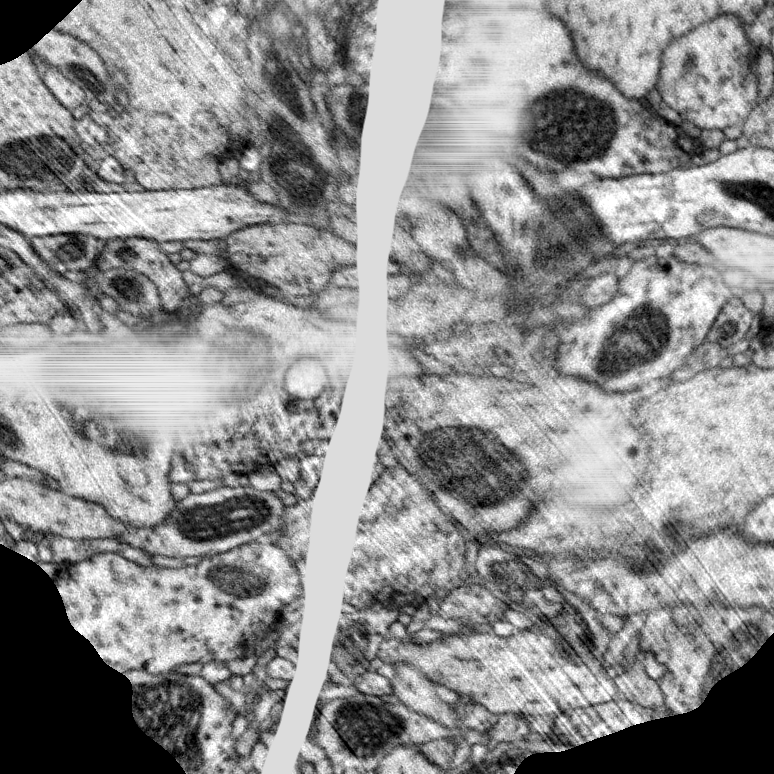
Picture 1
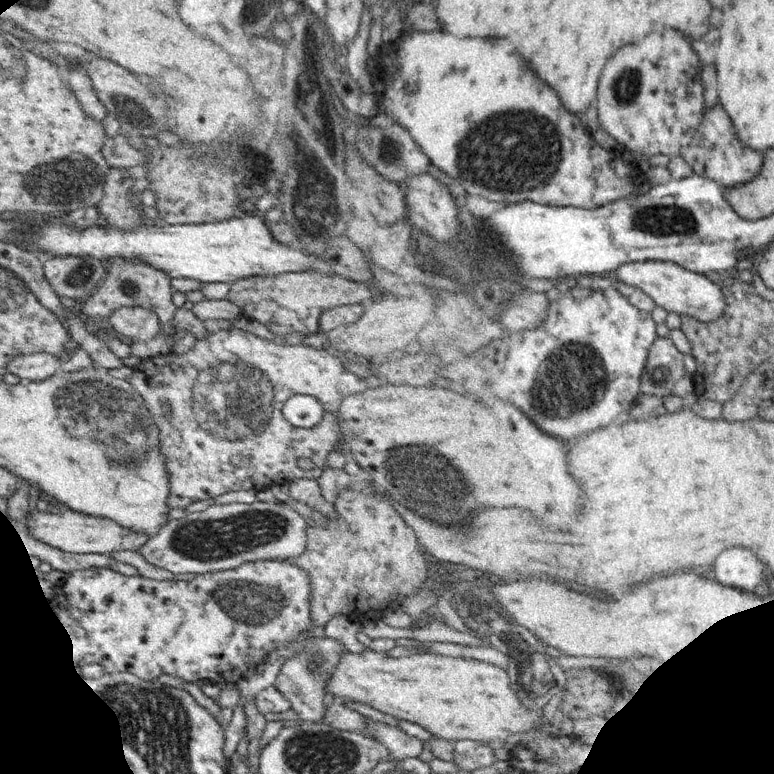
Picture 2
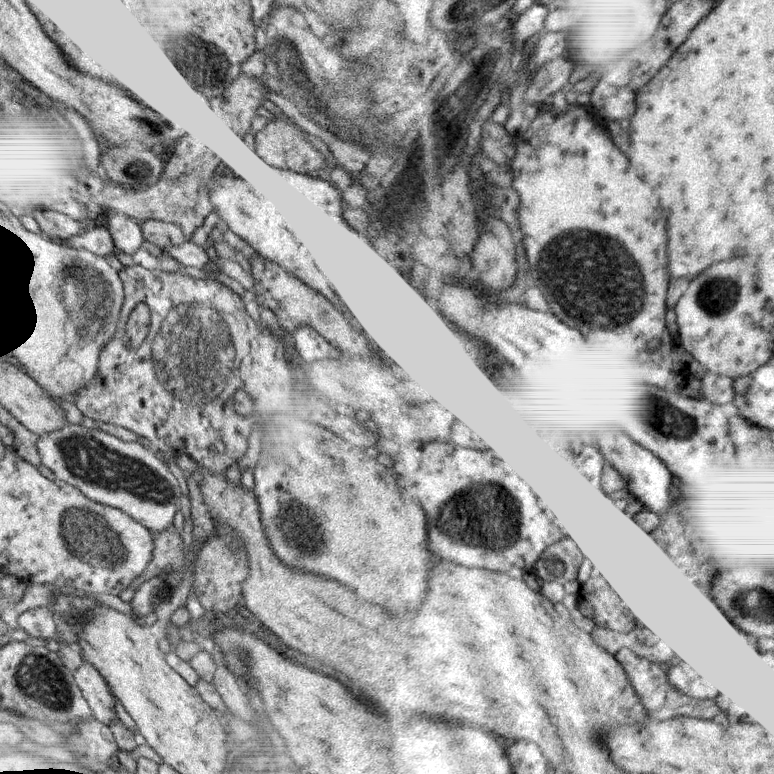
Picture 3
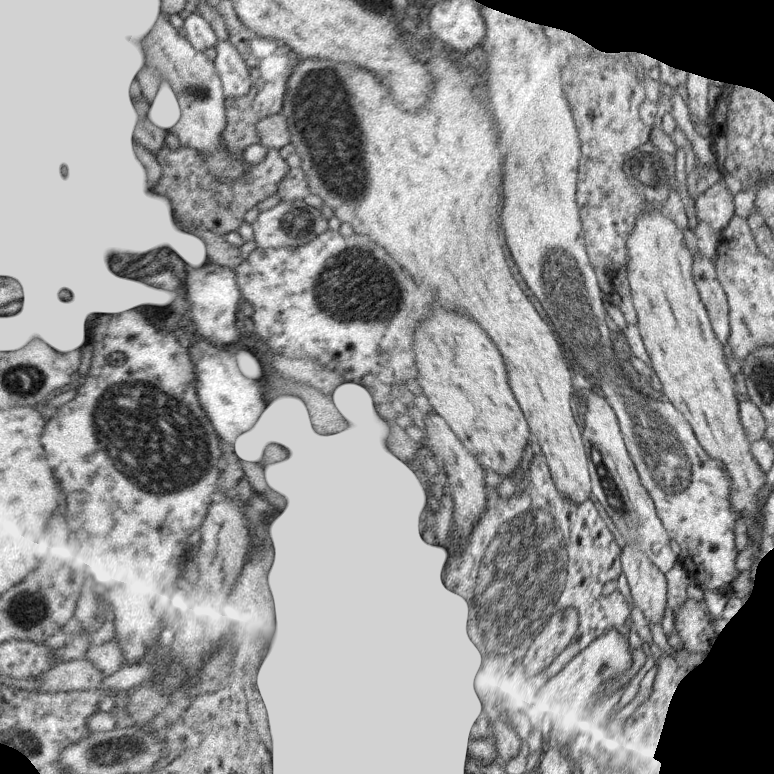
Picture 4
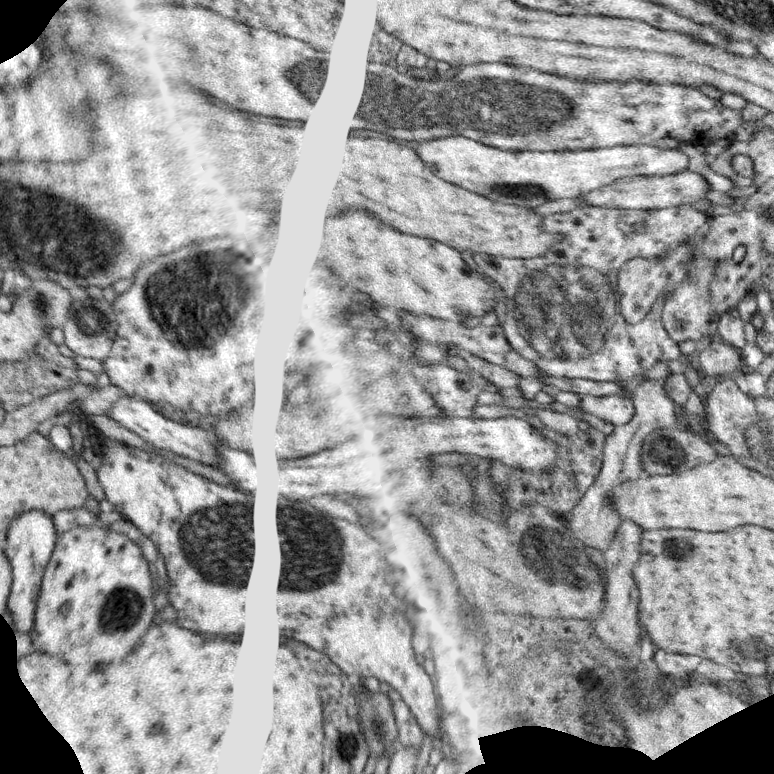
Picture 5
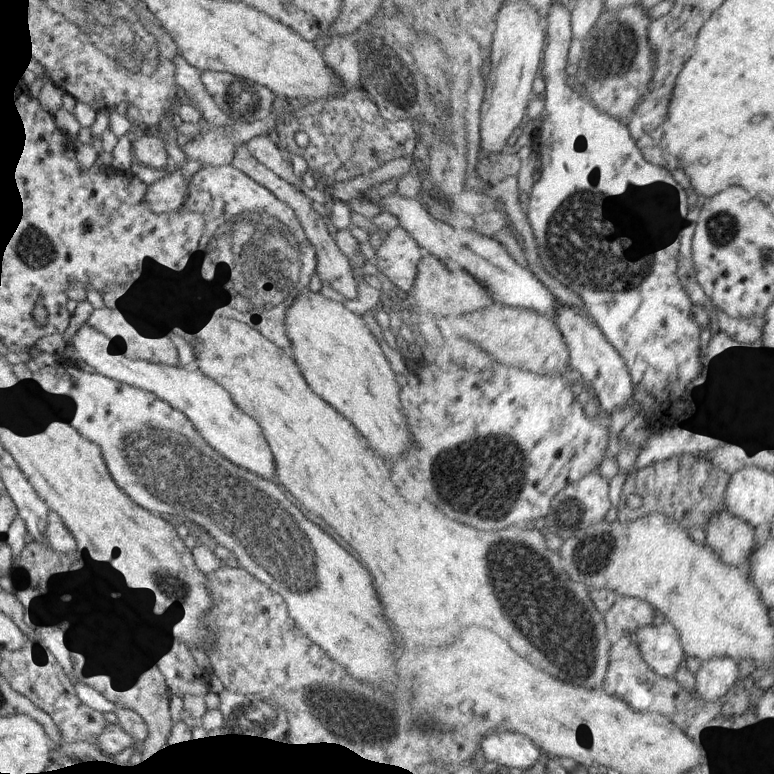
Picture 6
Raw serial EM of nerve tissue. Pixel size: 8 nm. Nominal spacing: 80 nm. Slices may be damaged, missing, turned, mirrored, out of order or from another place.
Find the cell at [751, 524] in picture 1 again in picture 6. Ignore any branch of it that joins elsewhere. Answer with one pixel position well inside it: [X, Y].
[505, 750]

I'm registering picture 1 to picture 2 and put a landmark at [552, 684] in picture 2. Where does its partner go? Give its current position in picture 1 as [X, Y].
[598, 649]

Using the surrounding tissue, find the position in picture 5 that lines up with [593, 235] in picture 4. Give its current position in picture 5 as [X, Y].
[300, 29]

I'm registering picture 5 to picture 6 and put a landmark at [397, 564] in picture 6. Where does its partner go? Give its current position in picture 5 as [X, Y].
[213, 141]

